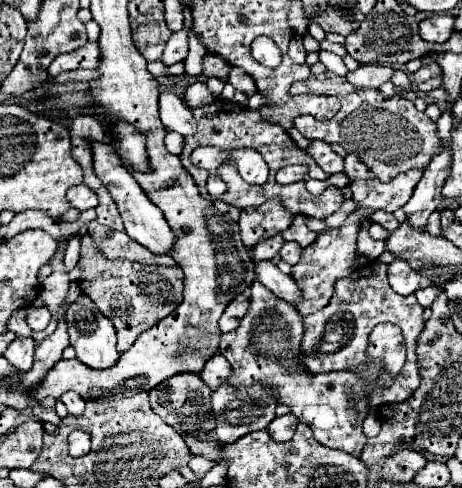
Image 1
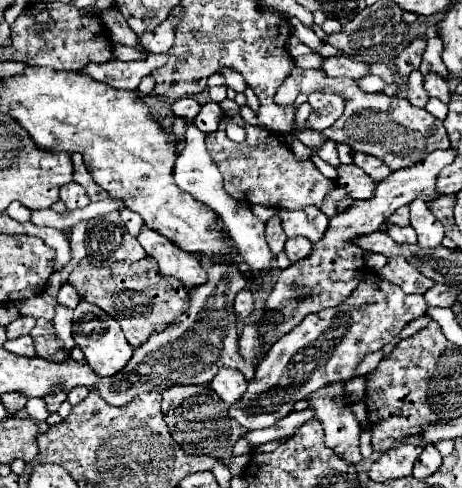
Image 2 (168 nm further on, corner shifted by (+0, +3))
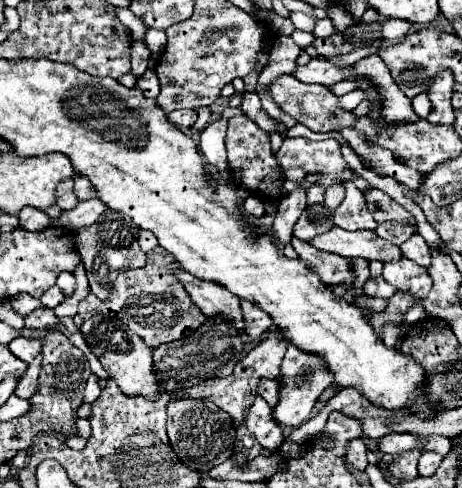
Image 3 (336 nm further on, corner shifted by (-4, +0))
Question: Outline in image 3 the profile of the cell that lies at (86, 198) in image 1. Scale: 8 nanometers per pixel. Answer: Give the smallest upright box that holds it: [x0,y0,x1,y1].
[56,180,78,210]

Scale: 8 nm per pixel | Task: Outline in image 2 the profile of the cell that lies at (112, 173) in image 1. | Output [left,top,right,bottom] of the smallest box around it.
[138,225,206,289]

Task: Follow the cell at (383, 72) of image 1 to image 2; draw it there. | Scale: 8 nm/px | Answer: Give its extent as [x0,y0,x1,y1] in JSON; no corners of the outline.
[322,55,370,79]

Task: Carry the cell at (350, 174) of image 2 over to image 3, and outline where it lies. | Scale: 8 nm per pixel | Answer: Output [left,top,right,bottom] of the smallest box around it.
[366,190,416,230]

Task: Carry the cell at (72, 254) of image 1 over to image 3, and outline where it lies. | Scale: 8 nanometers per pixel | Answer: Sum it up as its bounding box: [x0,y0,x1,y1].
[58,198,106,230]

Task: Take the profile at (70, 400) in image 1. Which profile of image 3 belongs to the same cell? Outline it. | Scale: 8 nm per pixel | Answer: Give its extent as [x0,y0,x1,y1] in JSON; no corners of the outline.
[84,374,100,402]

